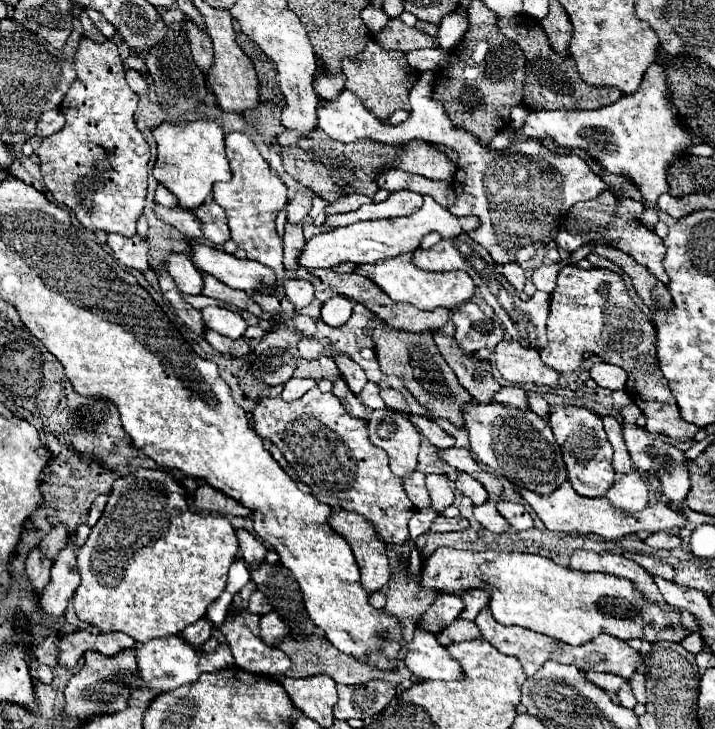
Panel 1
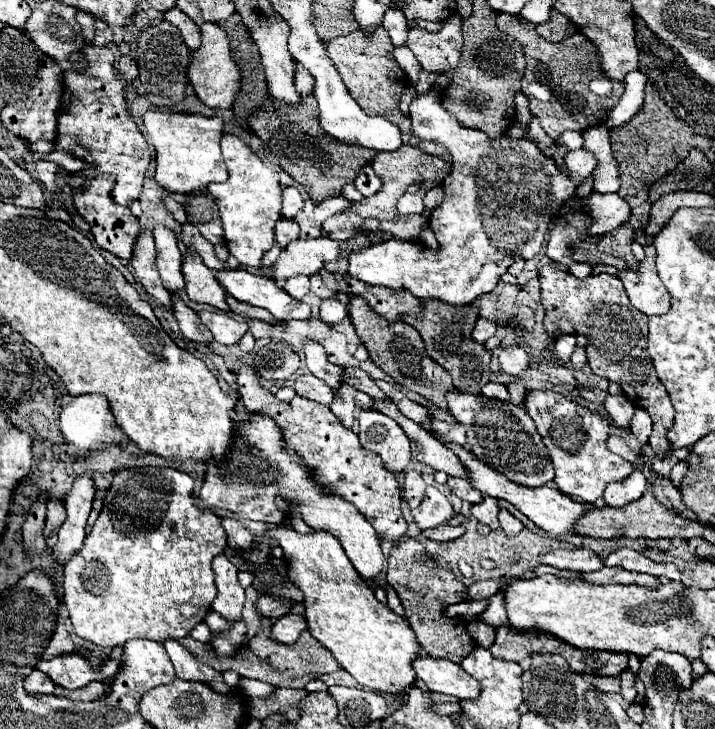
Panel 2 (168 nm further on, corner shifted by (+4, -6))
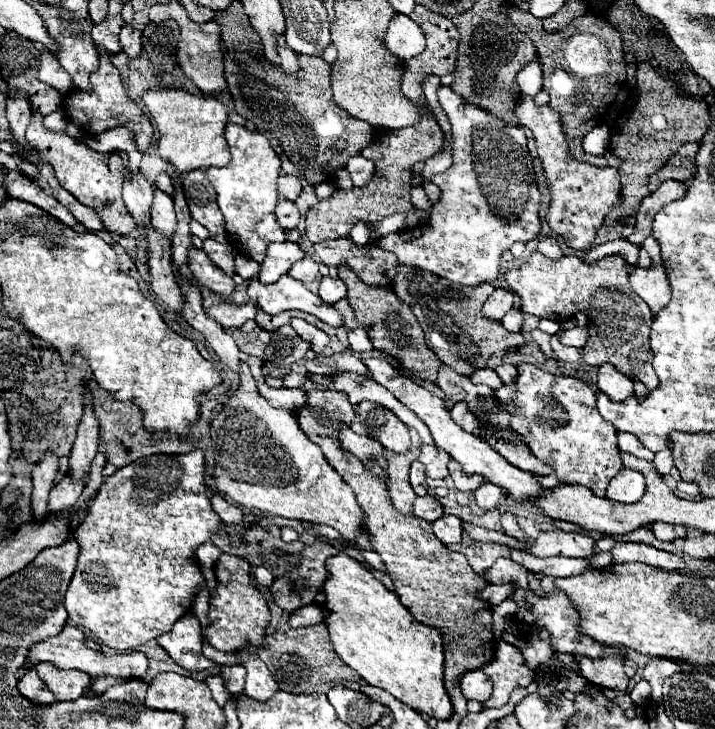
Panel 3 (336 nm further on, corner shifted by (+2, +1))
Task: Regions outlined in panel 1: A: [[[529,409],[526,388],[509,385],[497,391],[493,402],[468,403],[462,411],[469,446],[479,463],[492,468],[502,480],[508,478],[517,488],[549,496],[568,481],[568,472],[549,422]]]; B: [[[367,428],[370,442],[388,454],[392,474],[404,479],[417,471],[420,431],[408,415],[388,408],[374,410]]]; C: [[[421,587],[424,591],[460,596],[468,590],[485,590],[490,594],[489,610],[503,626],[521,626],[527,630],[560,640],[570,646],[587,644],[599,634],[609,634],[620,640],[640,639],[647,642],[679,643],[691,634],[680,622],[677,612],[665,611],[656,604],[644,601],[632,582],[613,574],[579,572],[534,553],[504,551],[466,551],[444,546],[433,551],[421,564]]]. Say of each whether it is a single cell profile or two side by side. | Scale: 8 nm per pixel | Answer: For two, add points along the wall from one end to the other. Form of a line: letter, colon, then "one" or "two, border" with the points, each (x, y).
A: two, border (493, 402), (497, 401), (522, 410), (528, 409)
B: one
C: one

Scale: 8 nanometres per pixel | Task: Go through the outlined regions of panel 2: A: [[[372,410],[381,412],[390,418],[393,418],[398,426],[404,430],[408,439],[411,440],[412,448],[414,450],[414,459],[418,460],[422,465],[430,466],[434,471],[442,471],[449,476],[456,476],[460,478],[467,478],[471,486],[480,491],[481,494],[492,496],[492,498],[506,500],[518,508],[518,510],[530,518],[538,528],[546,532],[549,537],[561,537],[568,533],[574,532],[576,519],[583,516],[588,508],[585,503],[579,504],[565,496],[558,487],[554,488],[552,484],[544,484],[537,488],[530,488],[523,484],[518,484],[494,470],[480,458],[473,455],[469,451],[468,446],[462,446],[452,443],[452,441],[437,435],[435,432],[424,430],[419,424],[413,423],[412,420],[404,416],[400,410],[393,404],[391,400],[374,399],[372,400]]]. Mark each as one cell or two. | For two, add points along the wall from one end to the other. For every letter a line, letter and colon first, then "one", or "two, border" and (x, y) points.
A: two, border (433, 432), (432, 434), (457, 457), (467, 477)

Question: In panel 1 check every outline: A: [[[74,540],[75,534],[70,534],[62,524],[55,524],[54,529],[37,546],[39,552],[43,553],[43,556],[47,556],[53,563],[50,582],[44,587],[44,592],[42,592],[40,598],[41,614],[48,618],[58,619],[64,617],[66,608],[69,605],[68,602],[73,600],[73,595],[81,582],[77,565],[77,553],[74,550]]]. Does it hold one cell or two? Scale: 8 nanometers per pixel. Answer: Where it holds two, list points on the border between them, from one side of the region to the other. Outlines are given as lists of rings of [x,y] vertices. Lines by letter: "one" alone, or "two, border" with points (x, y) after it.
A: two, border (70, 534), (67, 538), (67, 543), (57, 553), (53, 563)

